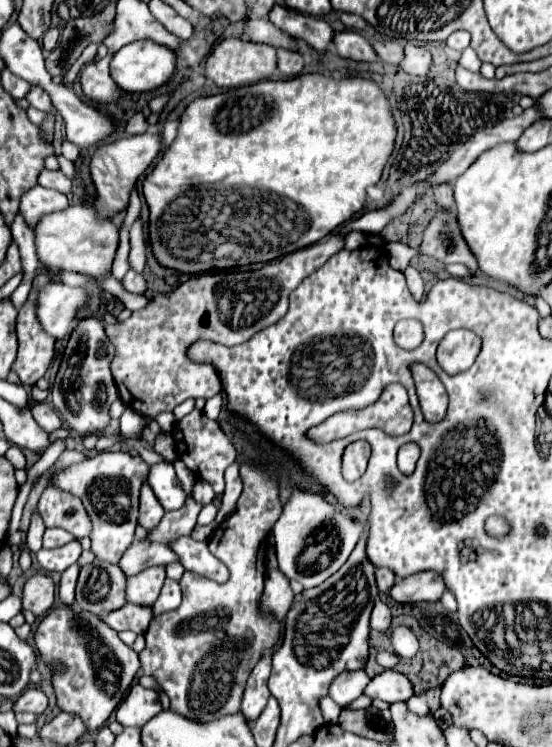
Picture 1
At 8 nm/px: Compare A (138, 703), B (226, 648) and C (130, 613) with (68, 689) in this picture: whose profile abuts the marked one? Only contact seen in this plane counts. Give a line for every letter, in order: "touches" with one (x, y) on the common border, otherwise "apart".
A: touches (120, 702)
B: touches (139, 662)
C: touches (106, 624)

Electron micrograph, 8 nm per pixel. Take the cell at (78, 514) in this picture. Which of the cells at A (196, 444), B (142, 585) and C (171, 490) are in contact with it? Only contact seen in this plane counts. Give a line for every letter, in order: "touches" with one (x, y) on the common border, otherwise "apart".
A: apart
B: apart
C: apart

